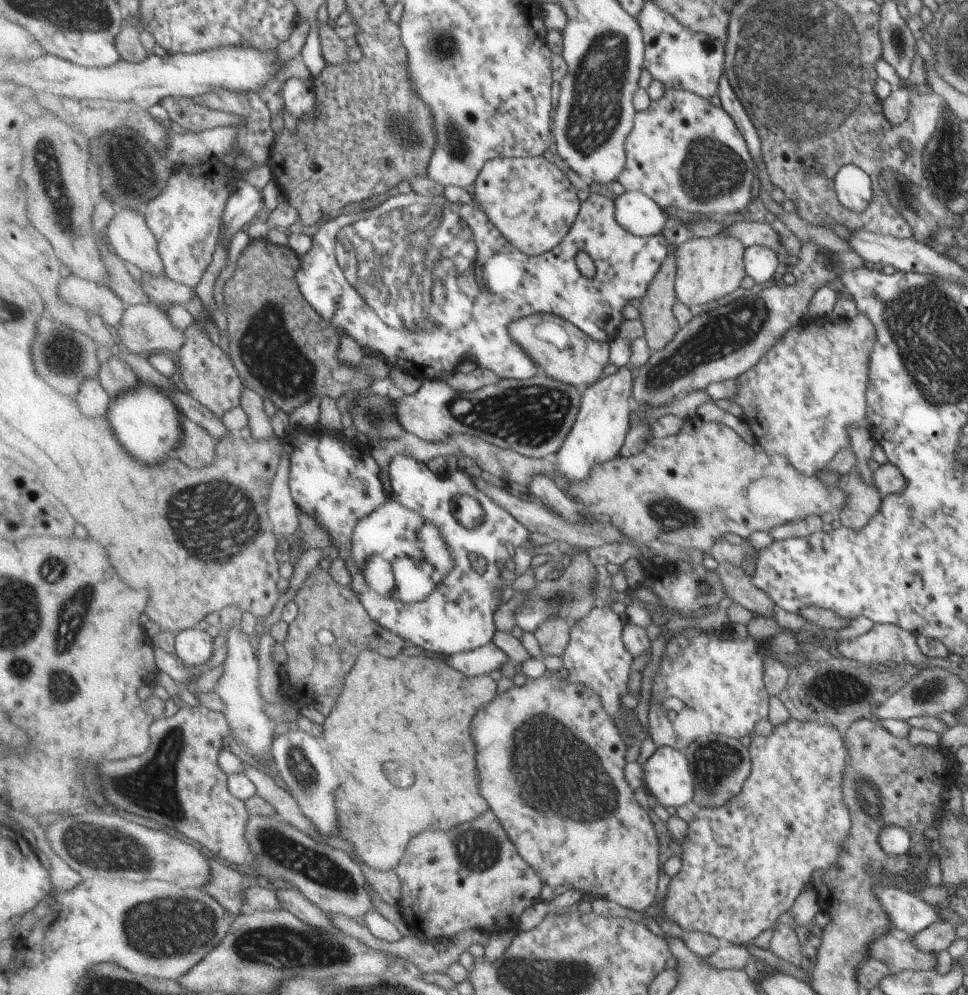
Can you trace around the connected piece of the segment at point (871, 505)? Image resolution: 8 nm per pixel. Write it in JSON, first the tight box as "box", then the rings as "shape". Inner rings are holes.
{"box":[836,469,880,530],"shape":[[[855,469],[849,470],[849,474],[842,478],[841,485],[845,490],[845,508],[836,518],[842,527],[859,530],[871,516],[879,514],[880,494],[873,486],[865,484]]]}

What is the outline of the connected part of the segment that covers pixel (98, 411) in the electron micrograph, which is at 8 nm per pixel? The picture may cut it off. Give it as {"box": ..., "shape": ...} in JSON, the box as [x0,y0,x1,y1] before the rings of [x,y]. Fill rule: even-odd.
{"box":[77,377,112,419],"shape":[[[97,377],[81,383],[77,402],[86,417],[96,419],[107,417],[112,406],[110,394],[104,389],[102,382],[99,382]]]}

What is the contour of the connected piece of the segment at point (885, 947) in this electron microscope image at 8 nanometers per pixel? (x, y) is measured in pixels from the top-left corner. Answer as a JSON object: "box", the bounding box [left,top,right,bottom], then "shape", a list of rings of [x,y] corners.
{"box":[866,926,937,973],"shape":[[[895,926],[866,944],[866,958],[885,964],[892,973],[903,970],[931,971],[937,965],[937,955],[917,950]]]}

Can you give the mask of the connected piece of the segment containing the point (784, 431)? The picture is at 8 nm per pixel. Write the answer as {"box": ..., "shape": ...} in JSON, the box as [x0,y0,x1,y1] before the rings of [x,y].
{"box":[727,314,875,476],"shape":[[[857,314],[853,319],[848,320],[845,318],[812,318],[808,317],[804,321],[793,324],[791,328],[787,328],[783,332],[783,336],[779,336],[779,340],[769,348],[765,350],[765,354],[755,362],[751,368],[745,370],[742,374],[739,374],[735,380],[736,395],[733,398],[729,397],[727,400],[733,401],[741,408],[741,419],[746,422],[747,427],[751,430],[756,443],[760,444],[764,452],[774,453],[778,456],[783,456],[797,472],[810,476],[816,472],[821,471],[828,462],[835,456],[838,450],[841,448],[849,448],[849,440],[847,440],[847,430],[849,426],[855,426],[855,428],[864,428],[867,430],[867,420],[865,420],[865,388],[867,384],[867,372],[869,370],[869,354],[871,354],[871,348],[875,344],[875,328],[873,324],[869,322],[869,318],[865,314]]]}

